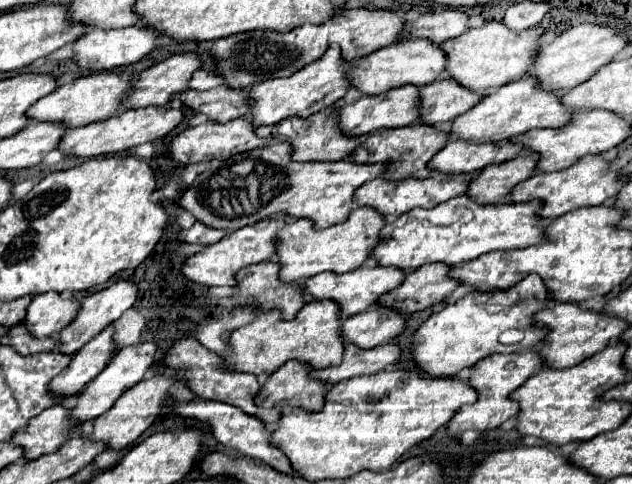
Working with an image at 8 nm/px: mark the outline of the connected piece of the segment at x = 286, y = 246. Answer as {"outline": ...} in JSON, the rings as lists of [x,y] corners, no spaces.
{"outline":[[[352,209],[352,213],[344,223],[326,229],[314,229],[314,225],[308,219],[288,221],[274,239],[276,261],[280,265],[280,273],[278,273],[280,281],[296,283],[324,271],[344,273],[362,267],[370,257],[372,245],[376,245],[378,233],[384,227],[384,223],[386,223],[384,217],[380,217],[380,213],[376,213],[374,209]]]}

